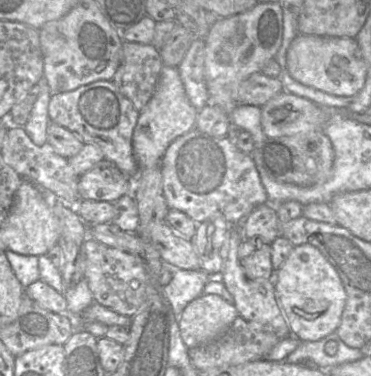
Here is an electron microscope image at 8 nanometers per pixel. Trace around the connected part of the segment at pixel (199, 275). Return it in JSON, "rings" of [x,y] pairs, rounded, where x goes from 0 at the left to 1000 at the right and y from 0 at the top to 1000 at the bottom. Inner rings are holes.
{"rings":[[[464,715],[464,742],[442,761],[439,779],[461,809],[469,840],[488,840],[504,809],[544,785],[566,739],[544,715]]]}

